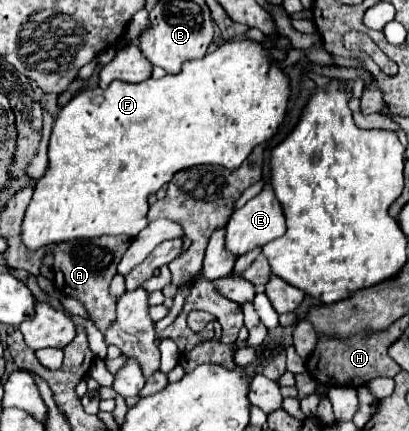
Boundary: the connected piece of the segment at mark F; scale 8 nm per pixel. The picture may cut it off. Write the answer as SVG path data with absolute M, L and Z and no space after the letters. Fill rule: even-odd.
M233 39L233 41L225 41L223 45L219 45L215 51L207 53L201 59L195 61L185 61L183 63L183 71L177 75L165 75L163 79L147 79L143 83L123 83L123 81L113 81L109 85L109 89L83 89L79 95L75 95L59 113L59 117L55 119L53 125L53 133L51 133L51 141L49 141L49 171L45 173L45 177L41 181L37 181L35 185L35 193L33 199L27 207L25 213L25 221L23 221L23 229L21 229L21 237L23 243L29 249L39 249L39 247L47 247L51 243L59 243L59 241L71 241L71 239L87 239L87 237L99 237L99 235L127 235L127 237L137 237L145 227L147 227L147 197L155 191L159 191L163 187L163 183L169 183L171 177L177 171L189 169L189 167L197 167L197 165L221 165L227 169L237 169L249 155L251 151L261 145L263 141L269 141L279 125L285 119L287 113L287 101L289 101L291 89L289 89L289 77L283 73L283 69L271 59L271 55L267 53L267 49L257 43L257 41L249 41L249 39Z

